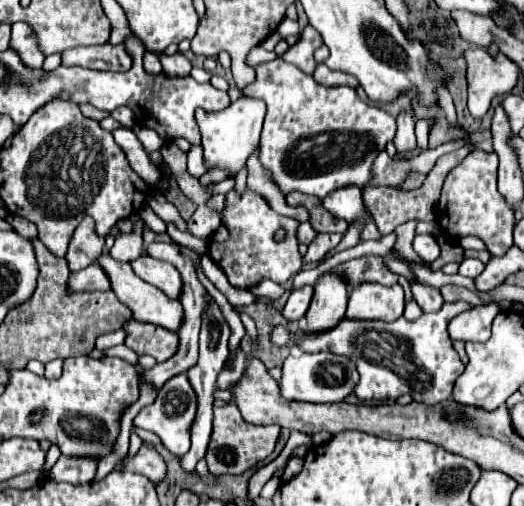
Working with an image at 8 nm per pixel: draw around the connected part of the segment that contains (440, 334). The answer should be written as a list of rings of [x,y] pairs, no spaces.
[[[444,302],[438,312],[422,314],[422,318],[418,318],[414,322],[408,322],[404,316],[394,320],[394,322],[390,322],[390,324],[382,322],[382,320],[350,320],[350,318],[342,318],[334,328],[324,330],[324,332],[296,332],[294,334],[294,332],[290,332],[288,326],[278,324],[270,332],[270,342],[276,348],[284,348],[290,342],[294,342],[302,352],[332,352],[332,354],[348,356],[356,364],[356,370],[360,374],[360,380],[354,386],[354,394],[360,400],[378,400],[378,402],[382,400],[382,402],[386,402],[386,400],[396,400],[402,394],[410,394],[416,402],[432,406],[432,404],[438,404],[438,402],[450,398],[454,380],[464,372],[464,364],[462,364],[460,356],[456,354],[456,350],[452,346],[452,340],[448,336],[446,326],[454,316],[464,312],[468,306],[470,304],[466,304],[466,302],[454,302],[454,304]]]

